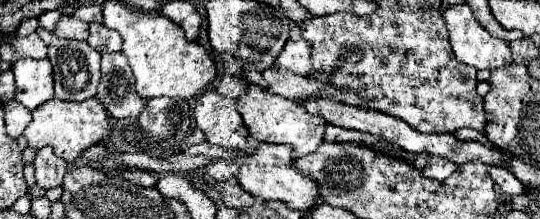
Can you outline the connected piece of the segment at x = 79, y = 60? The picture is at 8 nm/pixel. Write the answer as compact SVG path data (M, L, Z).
M37 28L37 34L43 38L43 42L49 48L49 56L47 58L53 64L55 98L67 100L67 102L83 102L83 100L93 98L97 94L97 84L99 84L99 78L101 78L101 72L99 72L101 54L97 50L93 50L87 42L57 38L53 32L43 30L43 28Z

